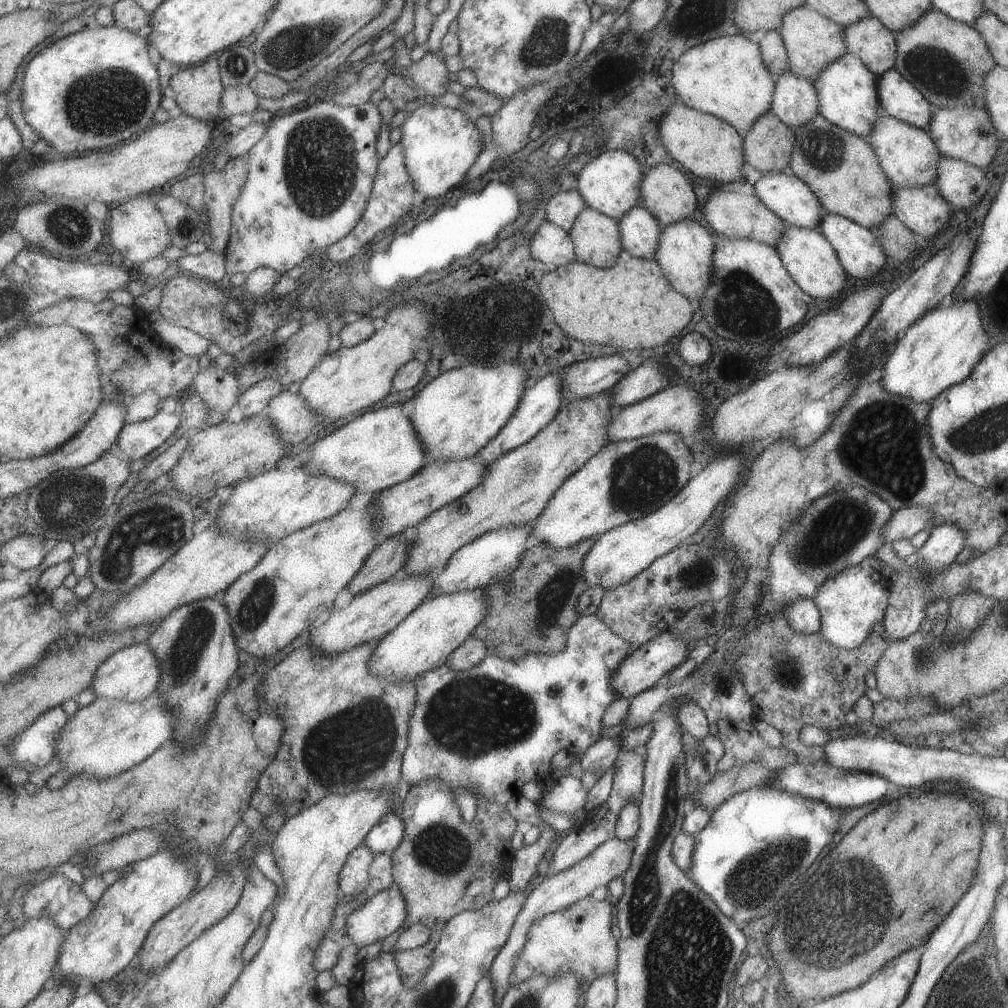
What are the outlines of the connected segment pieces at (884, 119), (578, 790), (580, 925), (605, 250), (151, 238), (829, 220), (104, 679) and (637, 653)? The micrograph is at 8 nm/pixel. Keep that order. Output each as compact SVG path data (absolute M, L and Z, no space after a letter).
M881 111L866 140L874 148L879 166L892 185L910 189L923 185L933 185L936 181L938 160L941 154L927 130L901 122Z
M569 774L555 780L555 784L549 792L544 792L543 798L535 803L539 809L544 807L559 813L575 815L583 813L587 804L587 790L583 786L579 776Z
M591 895L565 910L536 920L529 936L510 978L513 987L539 975L553 977L559 972L563 975L576 973L580 982L585 984L606 973L614 974L618 968L618 962L615 962L618 946L615 946L615 938L611 938L611 906L604 900L593 899Z
M587 207L570 231L581 261L598 269L611 268L623 252L617 219Z
M138 195L125 200L111 210L111 220L107 234L113 247L120 254L131 260L134 266L161 256L171 246L171 232L163 212L157 208L157 203L150 196Z
M833 213L823 215L817 230L819 230L824 238L827 239L827 242L833 247L838 261L847 275L855 276L855 278L861 280L861 278L871 278L873 274L881 272L881 268L885 264L886 254L880 245L875 230L865 228L848 218L834 215Z
M140 643L127 646L122 650L117 650L115 654L105 660L93 680L90 689L97 692L97 696L104 698L121 698L129 702L141 702L147 700L153 692L156 692L161 684L163 672L159 665L159 658L155 656L151 644Z
M663 631L640 647L636 647L623 662L618 664L610 678L610 687L614 690L614 694L630 700L641 691L651 688L663 674L671 672L673 668L679 666L687 658L689 652L686 647L687 643L675 638L669 632Z

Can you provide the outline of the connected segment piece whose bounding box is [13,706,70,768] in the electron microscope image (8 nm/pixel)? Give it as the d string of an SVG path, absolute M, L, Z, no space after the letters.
M61 706L47 710L15 738L13 758L38 768L49 764L57 756L57 740L69 720L69 714Z

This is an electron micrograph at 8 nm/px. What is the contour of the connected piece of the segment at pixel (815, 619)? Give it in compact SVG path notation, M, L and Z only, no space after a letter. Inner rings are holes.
M797 597L789 601L783 608L787 622L799 634L816 633L821 626L818 608L811 598Z

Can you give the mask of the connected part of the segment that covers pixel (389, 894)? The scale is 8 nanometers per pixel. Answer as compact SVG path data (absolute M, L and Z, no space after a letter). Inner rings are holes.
M395 884L372 895L361 908L351 912L346 920L346 937L359 948L381 943L405 926L407 913L405 897Z

